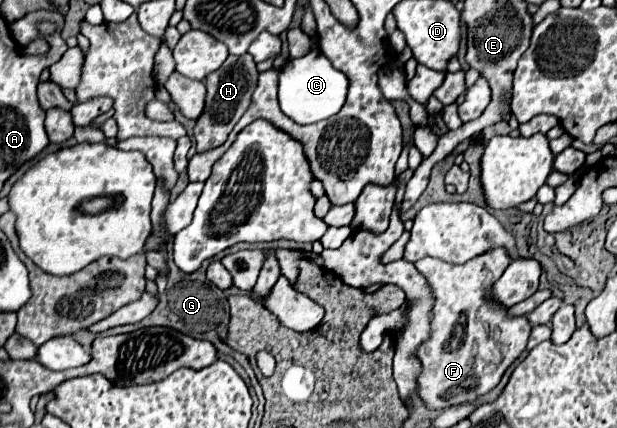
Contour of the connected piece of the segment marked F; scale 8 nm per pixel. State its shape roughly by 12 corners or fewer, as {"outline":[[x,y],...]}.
{"outline":[[510,255],[416,269],[434,287],[418,349],[420,399],[442,409],[492,391],[530,339],[486,301]]}

